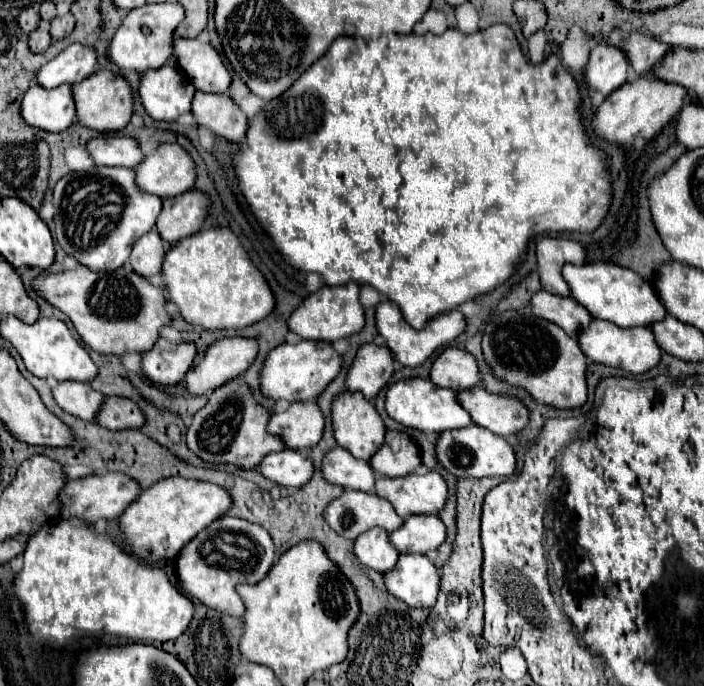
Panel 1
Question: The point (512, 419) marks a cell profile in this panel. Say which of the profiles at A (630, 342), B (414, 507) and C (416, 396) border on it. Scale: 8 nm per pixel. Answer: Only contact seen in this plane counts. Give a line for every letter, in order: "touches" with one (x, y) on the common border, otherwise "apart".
A: apart
B: apart
C: touches (464, 408)

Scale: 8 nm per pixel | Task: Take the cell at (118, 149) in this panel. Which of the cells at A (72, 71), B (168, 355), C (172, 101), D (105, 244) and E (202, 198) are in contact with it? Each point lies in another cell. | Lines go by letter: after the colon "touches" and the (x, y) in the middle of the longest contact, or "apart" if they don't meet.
A: apart
B: apart
C: apart
D: touches (115, 166)
E: apart

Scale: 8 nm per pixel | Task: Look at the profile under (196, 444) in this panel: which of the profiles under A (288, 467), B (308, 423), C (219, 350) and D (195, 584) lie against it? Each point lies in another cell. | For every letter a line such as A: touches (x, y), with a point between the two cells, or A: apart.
A: touches (268, 453)
B: touches (273, 434)
C: touches (224, 383)
D: apart

